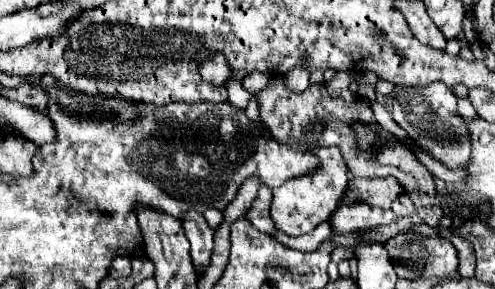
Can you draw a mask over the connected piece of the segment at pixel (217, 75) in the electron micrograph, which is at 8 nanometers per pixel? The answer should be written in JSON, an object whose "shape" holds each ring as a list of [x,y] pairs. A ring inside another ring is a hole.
{"shape":[[[216,55],[212,59],[206,59],[198,69],[200,69],[200,75],[206,81],[216,83],[216,85],[226,83],[230,79],[230,73],[232,73],[230,67],[228,67],[228,63],[226,63],[226,59],[224,59],[224,55]]]}

